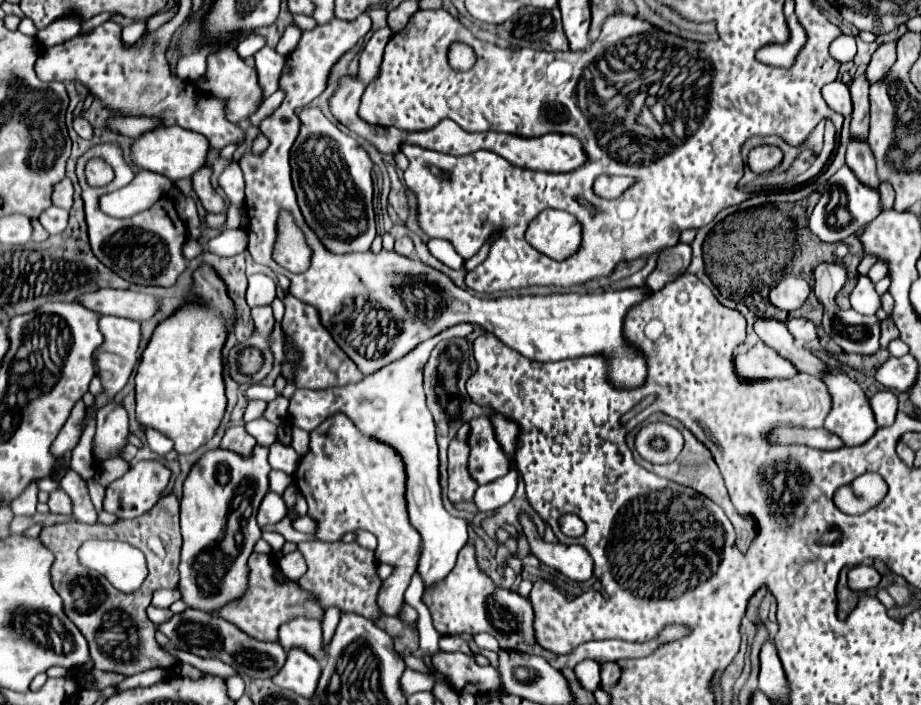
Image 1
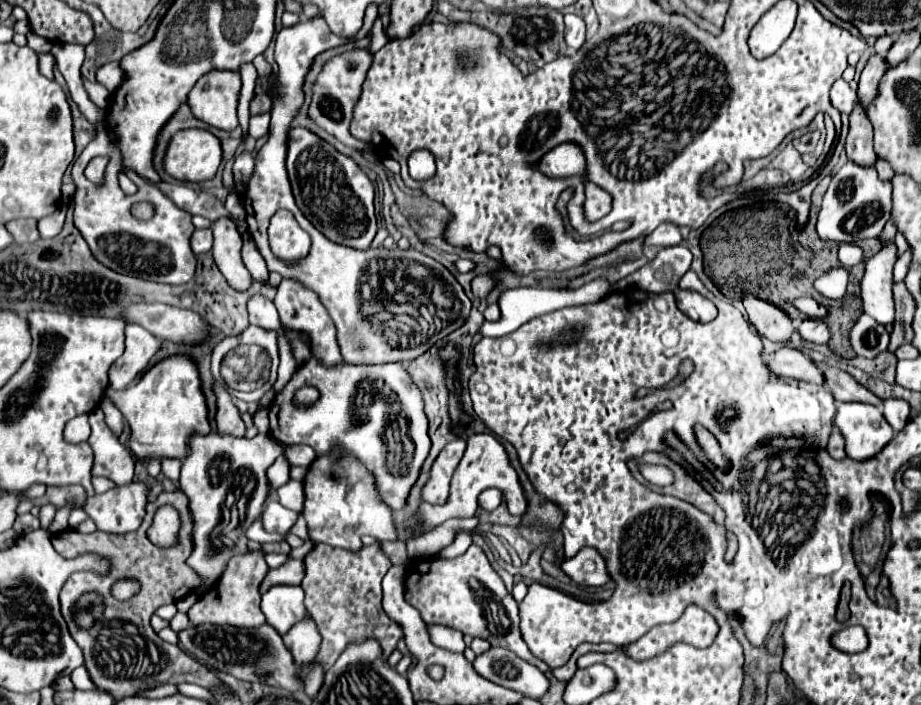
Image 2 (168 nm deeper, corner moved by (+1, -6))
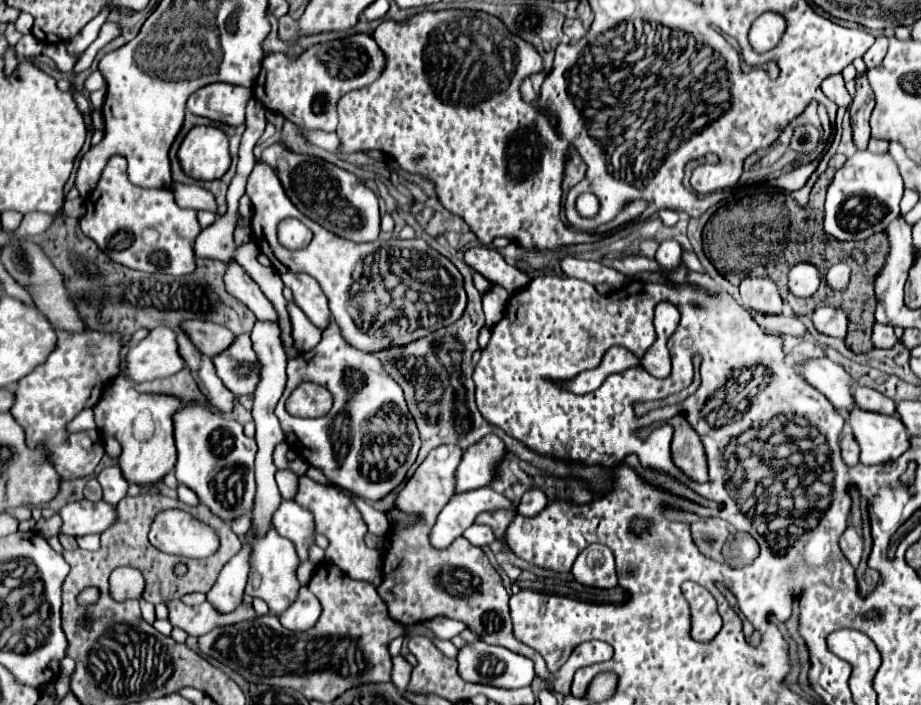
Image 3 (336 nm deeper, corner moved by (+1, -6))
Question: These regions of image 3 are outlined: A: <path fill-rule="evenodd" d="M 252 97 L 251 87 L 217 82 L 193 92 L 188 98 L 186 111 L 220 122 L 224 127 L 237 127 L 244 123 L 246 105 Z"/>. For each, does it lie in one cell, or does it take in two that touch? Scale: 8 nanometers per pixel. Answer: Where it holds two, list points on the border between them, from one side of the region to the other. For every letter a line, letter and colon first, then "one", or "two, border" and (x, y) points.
A: one

